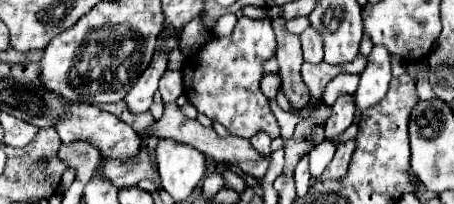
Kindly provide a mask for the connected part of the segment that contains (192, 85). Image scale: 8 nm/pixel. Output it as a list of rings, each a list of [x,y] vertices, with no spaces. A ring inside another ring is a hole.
[[[240,17],[232,35],[216,37],[194,51],[182,69],[188,101],[212,121],[222,123],[232,135],[250,139],[264,131],[270,139],[280,137],[280,125],[260,91],[262,65],[276,53],[276,37],[270,19]]]

